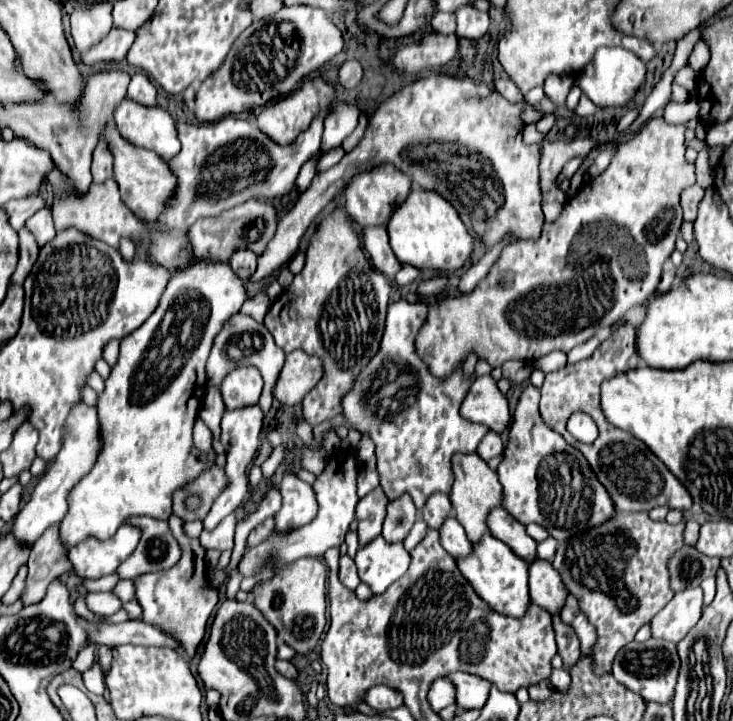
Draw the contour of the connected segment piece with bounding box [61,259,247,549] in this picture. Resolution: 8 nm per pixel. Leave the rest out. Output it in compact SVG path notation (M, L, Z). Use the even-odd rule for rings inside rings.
M201 259L189 269L173 275L161 295L159 307L139 329L121 339L119 359L111 367L111 375L105 381L105 391L97 401L105 447L101 449L95 467L71 491L69 513L61 521L61 537L69 549L91 535L111 539L129 517L169 519L173 493L187 487L205 469L215 465L215 449L201 451L193 445L191 425L199 413L199 401L207 385L205 361L211 351L211 343L221 331L223 323L239 311L245 299L245 285L227 261Z

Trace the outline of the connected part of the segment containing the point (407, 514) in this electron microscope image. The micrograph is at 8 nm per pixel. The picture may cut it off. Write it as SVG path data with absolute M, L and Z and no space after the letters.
M403 493L401 497L387 503L387 515L383 521L383 539L387 543L397 543L407 537L411 527L417 519L417 507L413 505L413 499Z

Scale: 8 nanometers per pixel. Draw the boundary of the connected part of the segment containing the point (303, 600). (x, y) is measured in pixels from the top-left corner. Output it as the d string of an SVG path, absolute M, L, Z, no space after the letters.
M299 559L279 569L279 575L253 591L255 607L277 629L277 635L295 649L297 655L313 651L327 623L327 569L321 559Z

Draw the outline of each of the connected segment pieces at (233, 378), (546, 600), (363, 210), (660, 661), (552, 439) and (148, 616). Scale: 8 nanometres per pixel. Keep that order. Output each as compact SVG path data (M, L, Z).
M237 367L221 383L221 395L227 409L255 405L263 389L263 379L255 367Z
M537 557L529 563L529 595L535 605L545 607L551 615L561 611L567 589L549 561Z
M383 163L383 165L369 169L369 171L357 173L353 179L349 179L349 183L343 191L345 211L361 227L385 225L387 217L391 217L393 209L409 195L409 191L411 191L411 179L407 179L407 175L403 175L403 171L395 169L393 165Z
M649 639L645 643L631 641L627 647L619 651L613 663L613 677L621 685L639 693L645 701L655 701L659 705L671 703L675 683L677 683L677 671L679 671L677 645L671 641L663 641L663 639Z
M533 385L525 387L517 403L509 427L505 459L497 475L503 485L503 509L521 525L543 525L557 541L567 541L567 537L585 533L615 517L615 503L585 457L539 419L539 389Z
M171 515L169 527L179 539L179 545L183 547L183 559L171 569L171 571L161 571L155 575L141 575L135 579L135 597L139 605L143 607L143 621L151 623L177 643L181 643L181 649L187 659L193 659L197 653L197 647L201 645L205 637L205 627L207 619L211 617L217 601L219 601L219 591L213 589L205 577L207 569L207 559L205 559L205 547L199 543L199 539L191 539L183 531L183 519L177 515Z

